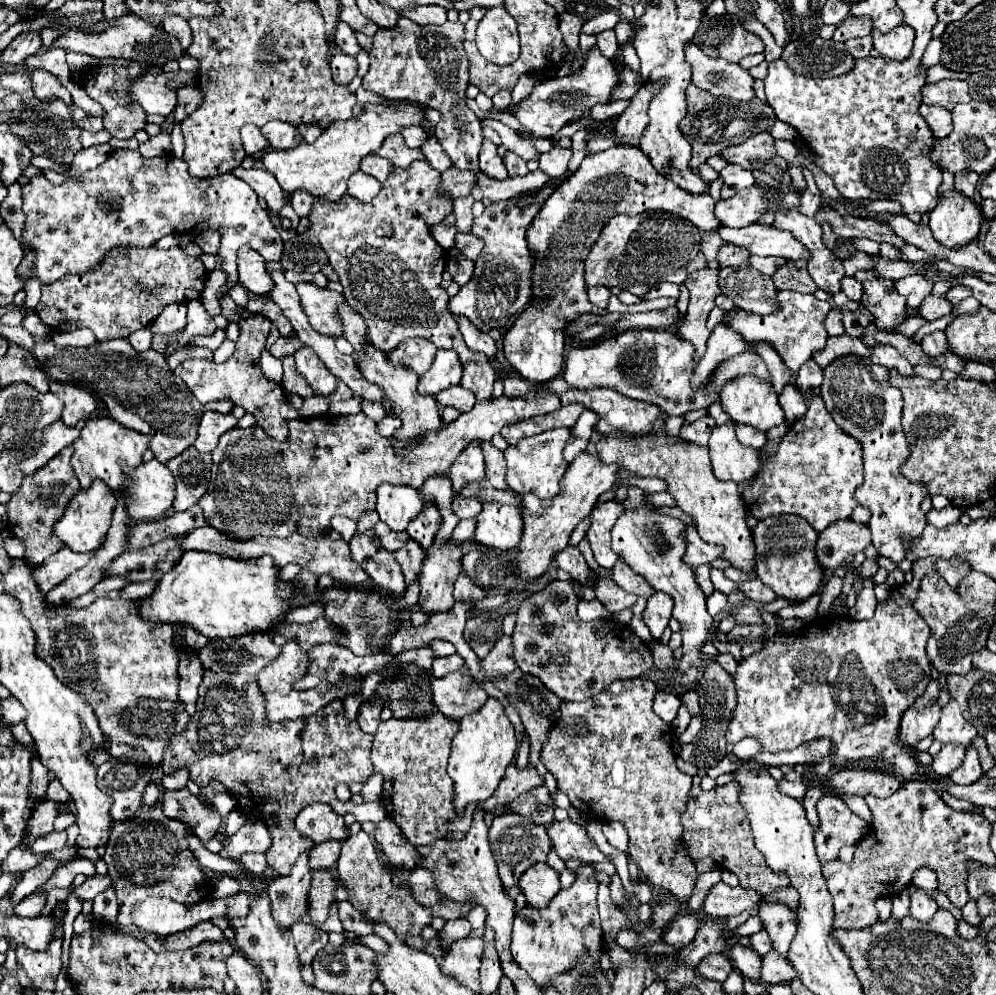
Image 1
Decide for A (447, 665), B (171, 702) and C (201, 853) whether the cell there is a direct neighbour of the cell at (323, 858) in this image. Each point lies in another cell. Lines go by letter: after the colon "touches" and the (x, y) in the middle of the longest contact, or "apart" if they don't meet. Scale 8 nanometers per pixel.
A: apart
B: apart
C: apart

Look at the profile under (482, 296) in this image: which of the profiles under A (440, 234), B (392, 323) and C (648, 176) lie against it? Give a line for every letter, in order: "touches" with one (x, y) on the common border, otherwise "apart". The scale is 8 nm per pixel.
A: apart
B: touches (448, 309)
C: touches (534, 261)

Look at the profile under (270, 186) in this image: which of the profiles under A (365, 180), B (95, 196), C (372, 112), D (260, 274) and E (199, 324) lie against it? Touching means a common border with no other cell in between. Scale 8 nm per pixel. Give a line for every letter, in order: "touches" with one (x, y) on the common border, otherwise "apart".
A: apart
B: touches (245, 183)
C: touches (274, 176)
D: apart
E: apart

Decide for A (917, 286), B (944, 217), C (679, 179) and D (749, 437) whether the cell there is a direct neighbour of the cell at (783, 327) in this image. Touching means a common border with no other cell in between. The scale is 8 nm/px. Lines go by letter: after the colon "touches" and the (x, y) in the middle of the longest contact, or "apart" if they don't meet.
A: apart
B: apart
C: apart
D: apart

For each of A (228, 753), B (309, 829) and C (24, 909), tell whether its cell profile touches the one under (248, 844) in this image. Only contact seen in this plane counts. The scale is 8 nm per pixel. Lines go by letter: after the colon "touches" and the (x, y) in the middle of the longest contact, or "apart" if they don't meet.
A: touches (270, 839)
B: apart
C: apart

